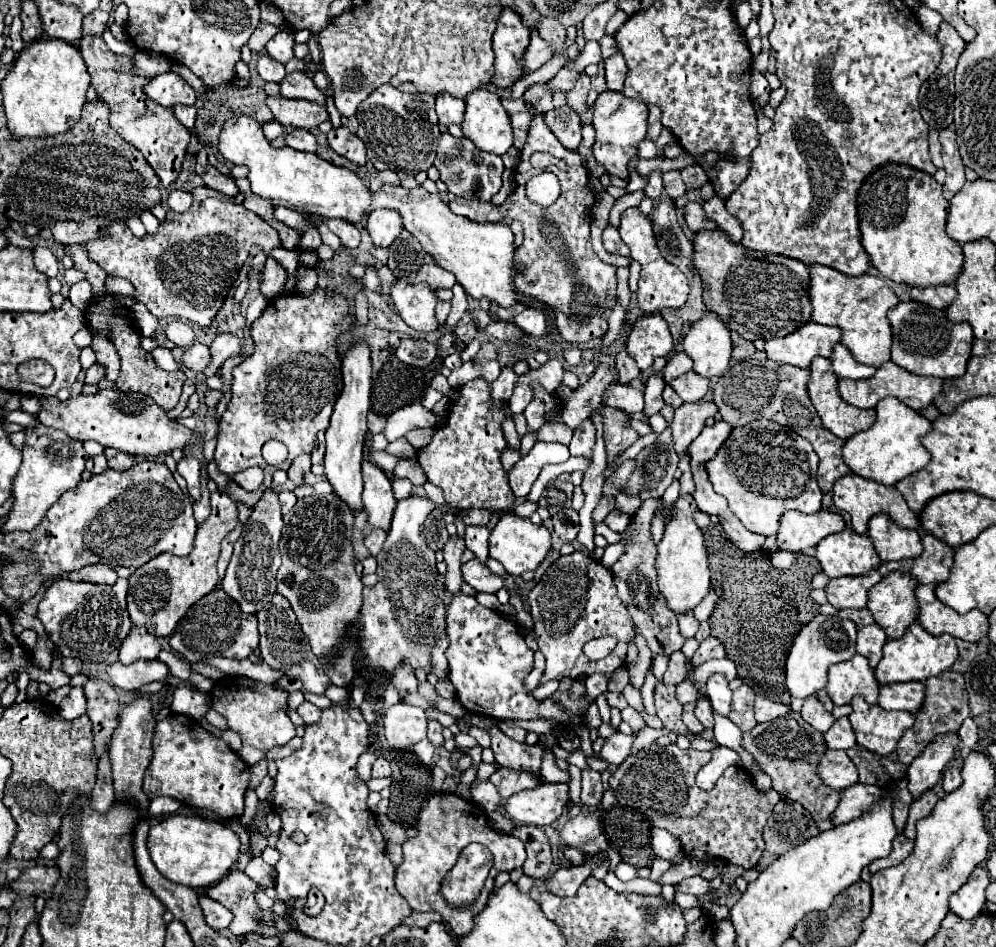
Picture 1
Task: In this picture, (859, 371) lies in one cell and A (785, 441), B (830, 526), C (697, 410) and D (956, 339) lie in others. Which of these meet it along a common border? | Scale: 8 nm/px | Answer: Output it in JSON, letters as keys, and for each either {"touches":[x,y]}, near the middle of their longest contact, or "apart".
{"A":"apart","B":"apart","C":"apart","D":"apart"}

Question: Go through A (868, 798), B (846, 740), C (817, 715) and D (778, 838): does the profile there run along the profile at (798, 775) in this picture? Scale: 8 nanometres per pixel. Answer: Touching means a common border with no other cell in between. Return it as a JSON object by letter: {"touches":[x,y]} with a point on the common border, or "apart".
{"A":{"touches":[836,805]},"B":{"touches":[824,742]},"C":{"touches":[810,724]},"D":{"touches":[802,807]}}

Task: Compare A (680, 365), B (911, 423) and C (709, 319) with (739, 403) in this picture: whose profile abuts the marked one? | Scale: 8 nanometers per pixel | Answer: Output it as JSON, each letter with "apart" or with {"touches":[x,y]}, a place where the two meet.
{"A":"apart","B":{"touches":[843,459]},"C":{"touches":[725,371]}}

